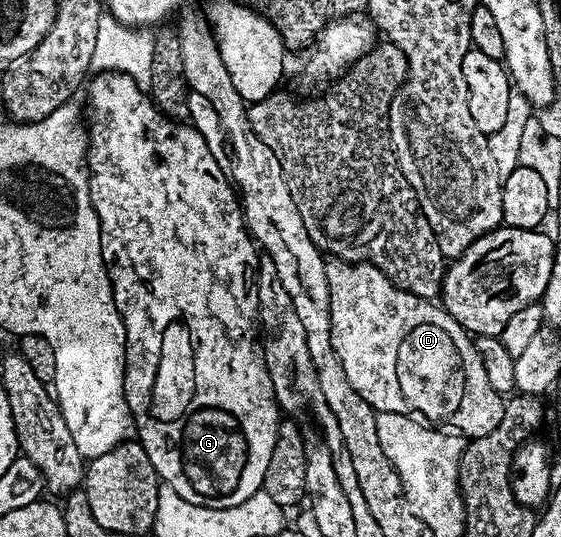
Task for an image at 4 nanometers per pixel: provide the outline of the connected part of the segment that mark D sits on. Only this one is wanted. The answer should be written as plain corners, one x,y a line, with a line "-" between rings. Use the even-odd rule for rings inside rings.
327,260
326,278
332,347
336,351
336,359
340,359
340,367
344,367
344,375
348,375
348,383
360,391
360,399
367,401
378,413
399,413
438,427
449,427
467,439
488,435
488,431
494,430
496,423
504,419
506,401
488,381
481,355
474,345
475,338
456,323
441,304
399,289
368,261
-
454,385
462,389
455,409

